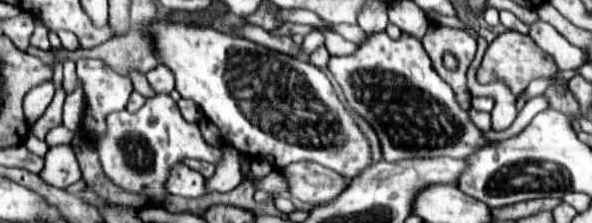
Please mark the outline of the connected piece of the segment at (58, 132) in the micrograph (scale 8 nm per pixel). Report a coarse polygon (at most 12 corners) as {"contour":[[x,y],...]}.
{"contour":[[64,125],[54,127],[46,143],[52,145],[62,145],[70,143],[74,133],[66,129]]}

